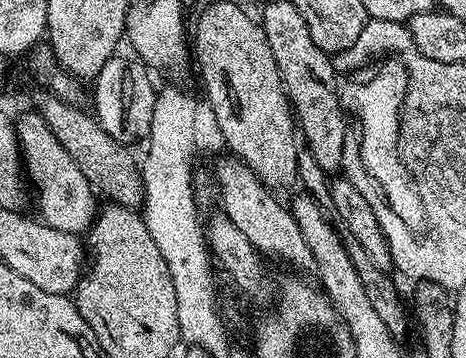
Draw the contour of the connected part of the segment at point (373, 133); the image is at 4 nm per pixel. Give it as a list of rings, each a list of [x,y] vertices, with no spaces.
[[[393,56],[393,66],[385,68],[369,86],[355,86],[351,90],[340,91],[342,107],[352,117],[354,114],[361,125],[361,165],[373,177],[376,189],[389,200],[396,199],[399,192],[398,184],[393,181],[393,165],[396,164],[393,161],[393,150],[396,147],[393,142],[393,106],[403,104],[408,83],[407,68],[400,58]]]

